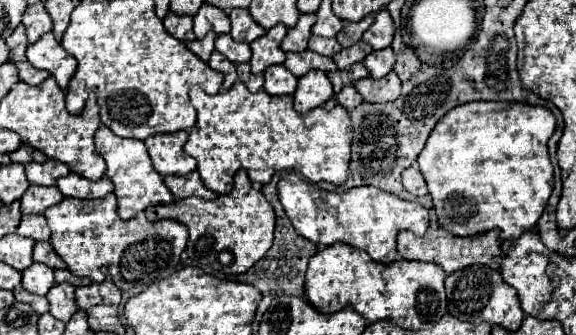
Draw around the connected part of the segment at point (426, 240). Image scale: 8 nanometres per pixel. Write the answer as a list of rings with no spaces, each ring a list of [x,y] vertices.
[[[443,228],[429,230],[425,236],[415,236],[415,234],[403,230],[397,236],[397,252],[405,260],[435,262],[447,274],[451,274],[451,272],[455,272],[459,268],[465,268],[469,264],[487,264],[491,268],[497,268],[495,256],[501,256],[501,250],[499,250],[499,230],[489,230],[489,232],[483,232],[483,234],[477,234],[477,236],[467,236],[467,238],[455,236],[455,234],[451,234],[451,232],[443,230]]]

